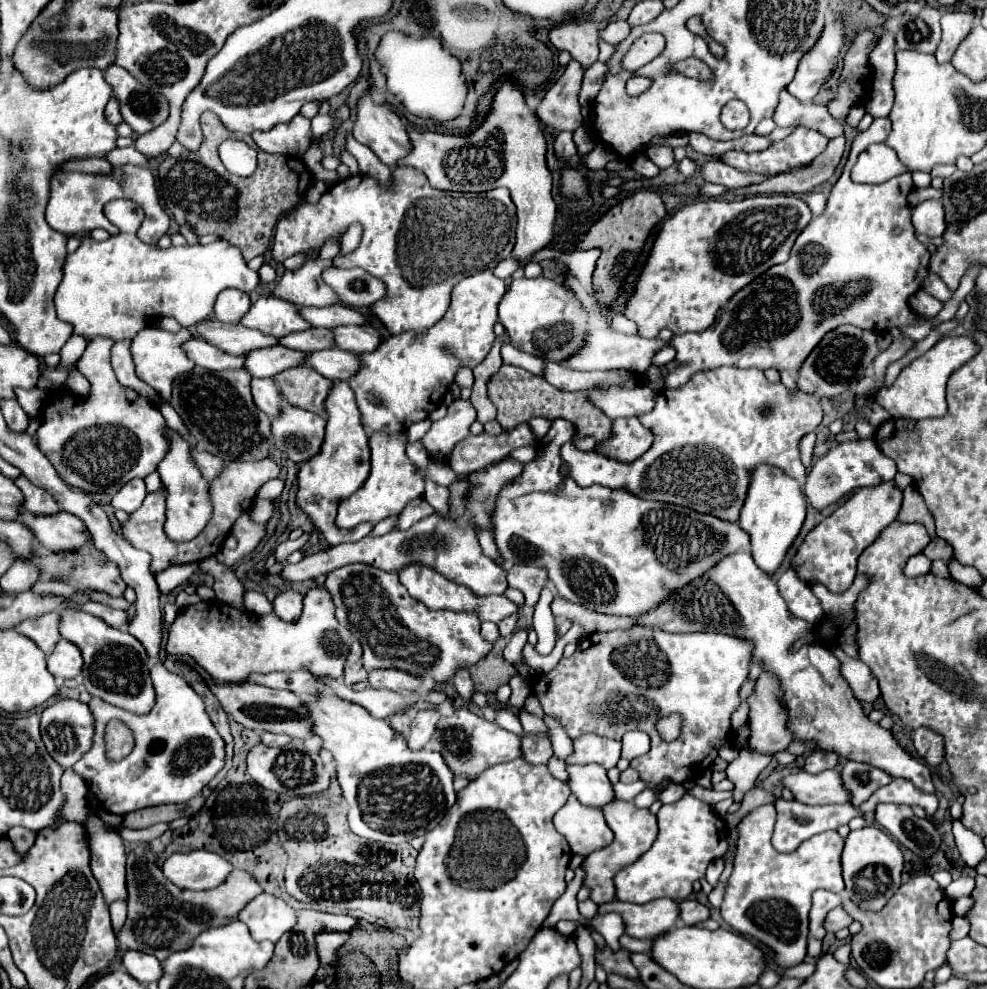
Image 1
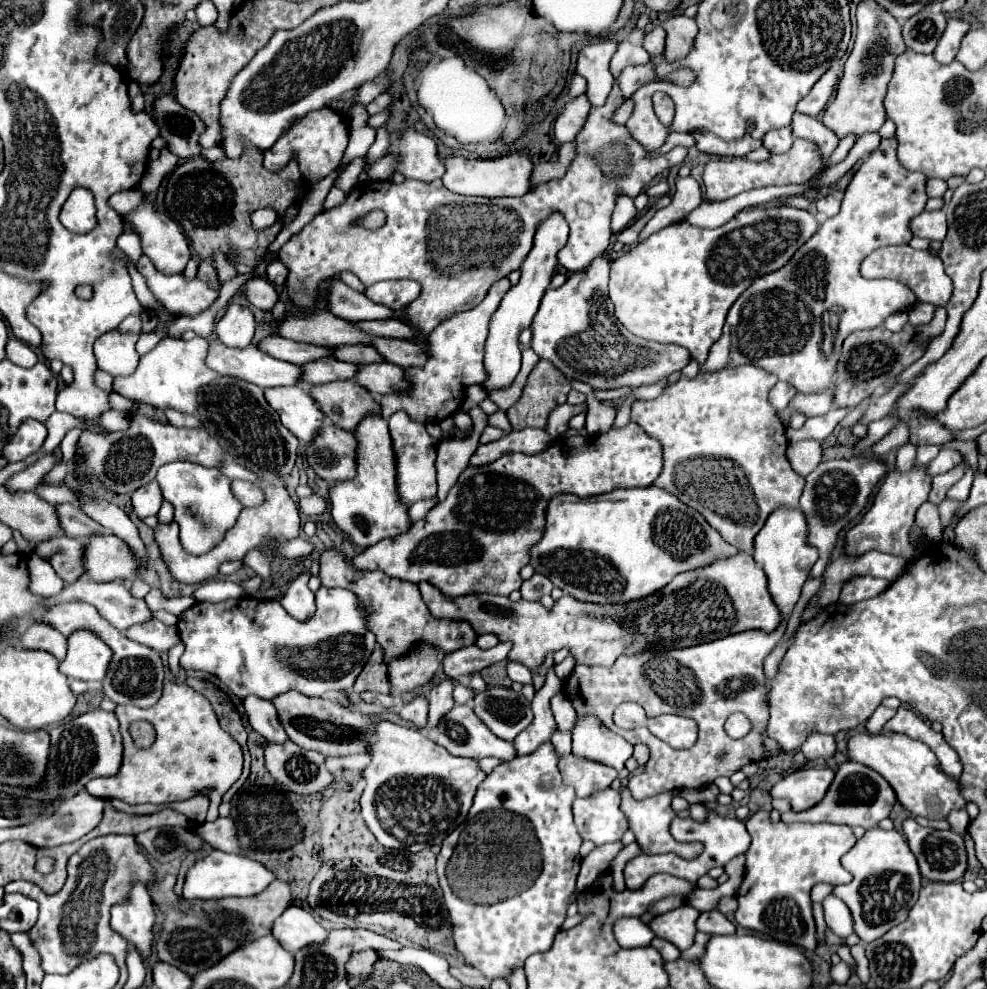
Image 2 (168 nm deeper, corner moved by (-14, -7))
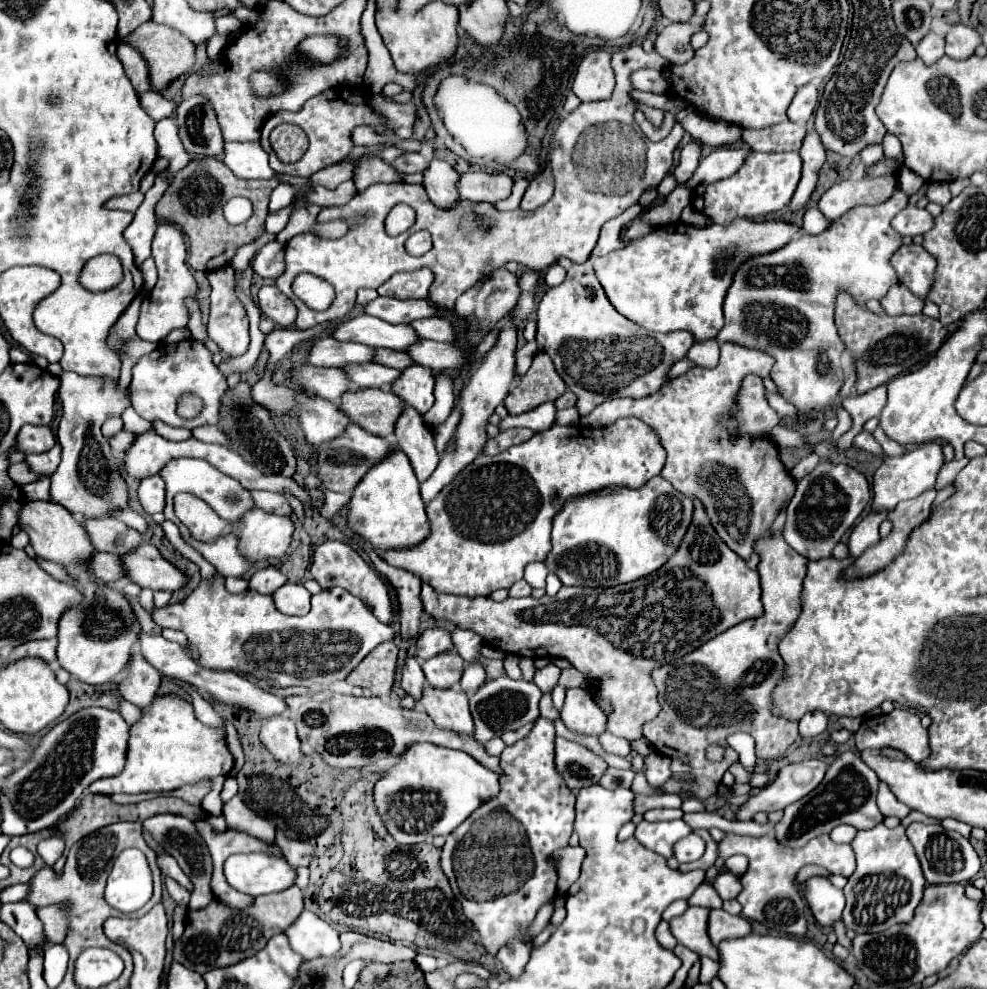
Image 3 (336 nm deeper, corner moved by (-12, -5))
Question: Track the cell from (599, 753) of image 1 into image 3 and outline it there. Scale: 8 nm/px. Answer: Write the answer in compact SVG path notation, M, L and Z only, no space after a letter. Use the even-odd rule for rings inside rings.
M581 688L567 690L565 704L561 708L561 720L567 728L591 736L605 732L607 717L595 704L591 692Z

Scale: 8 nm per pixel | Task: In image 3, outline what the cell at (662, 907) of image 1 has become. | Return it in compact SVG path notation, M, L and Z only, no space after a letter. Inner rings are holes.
M691 906L683 916L673 918L669 924L671 924L671 932L679 944L691 948L699 956L709 956L713 960L719 960L717 948L709 942L707 918L709 918L709 908Z

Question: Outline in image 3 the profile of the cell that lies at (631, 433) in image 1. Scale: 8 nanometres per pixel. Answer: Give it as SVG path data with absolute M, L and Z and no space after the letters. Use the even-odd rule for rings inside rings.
M619 418L605 428L587 426L551 426L533 434L523 444L511 446L497 456L479 456L455 480L445 486L437 498L427 504L431 522L431 536L415 548L391 550L379 554L391 566L405 568L419 574L423 582L431 584L437 592L459 596L487 596L499 588L511 588L523 578L523 570L531 562L545 562L551 550L551 524L567 498L583 496L607 486L639 488L649 478L657 476L665 466L665 450L657 432L639 418Z

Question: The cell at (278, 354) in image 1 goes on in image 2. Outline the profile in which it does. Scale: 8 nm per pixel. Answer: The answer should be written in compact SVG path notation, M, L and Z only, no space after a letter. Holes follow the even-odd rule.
M323 358L315 360L313 364L301 364L303 368L303 380L299 384L325 384L325 382L335 382L335 380L351 380L357 364L349 362L339 362L335 358Z

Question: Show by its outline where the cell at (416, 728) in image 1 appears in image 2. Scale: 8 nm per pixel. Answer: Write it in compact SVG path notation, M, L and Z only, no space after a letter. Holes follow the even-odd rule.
M445 680L439 686L435 686L431 690L431 694L427 696L429 698L429 724L431 726L437 726L439 720L453 708L451 690L453 690L453 682Z

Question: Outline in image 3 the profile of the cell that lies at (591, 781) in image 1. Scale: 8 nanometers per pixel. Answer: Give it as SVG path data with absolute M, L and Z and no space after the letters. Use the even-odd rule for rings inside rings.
M555 736L555 768L571 790L579 790L597 784L607 762L589 748Z

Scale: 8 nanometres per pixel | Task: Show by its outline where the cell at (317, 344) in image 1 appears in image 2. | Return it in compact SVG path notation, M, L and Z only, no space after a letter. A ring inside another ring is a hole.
M343 344L341 348L335 348L335 352L331 352L331 358L343 360L343 362L355 362L355 364L369 364L369 362L383 360L375 348L365 344Z

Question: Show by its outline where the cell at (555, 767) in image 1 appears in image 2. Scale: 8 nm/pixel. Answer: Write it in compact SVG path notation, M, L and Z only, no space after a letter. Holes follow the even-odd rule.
M557 730L553 734L551 742L555 744L555 752L557 752L559 758L563 758L563 756L567 756L567 752L571 752L571 734L569 732L559 732Z

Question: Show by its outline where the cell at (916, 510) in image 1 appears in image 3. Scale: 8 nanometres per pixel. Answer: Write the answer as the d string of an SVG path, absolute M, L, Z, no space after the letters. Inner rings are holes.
M961 458L961 460L951 460L951 462L943 464L943 468L941 468L939 476L937 476L937 484L935 484L935 488L941 490L941 488L953 484L955 476L967 466L967 462L969 462L969 458Z

